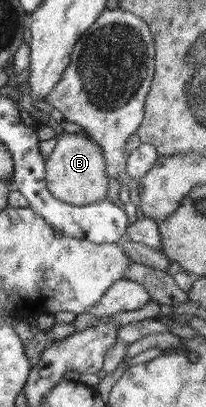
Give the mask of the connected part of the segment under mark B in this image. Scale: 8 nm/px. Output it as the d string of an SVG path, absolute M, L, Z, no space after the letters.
M64 133L45 160L47 188L54 198L74 206L86 206L108 199L109 181L100 146L85 134Z

